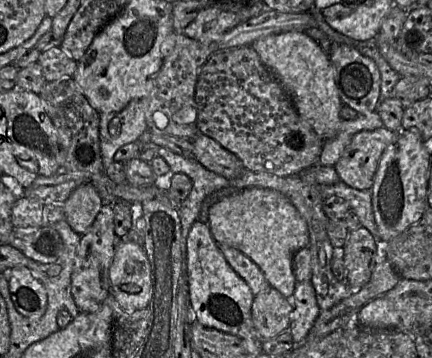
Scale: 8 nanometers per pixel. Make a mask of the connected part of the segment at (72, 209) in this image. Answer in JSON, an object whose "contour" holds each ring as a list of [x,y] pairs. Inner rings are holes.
{"contour":[[[89,182],[83,183],[63,203],[65,219],[76,233],[83,235],[92,226],[102,206],[95,186]]]}

